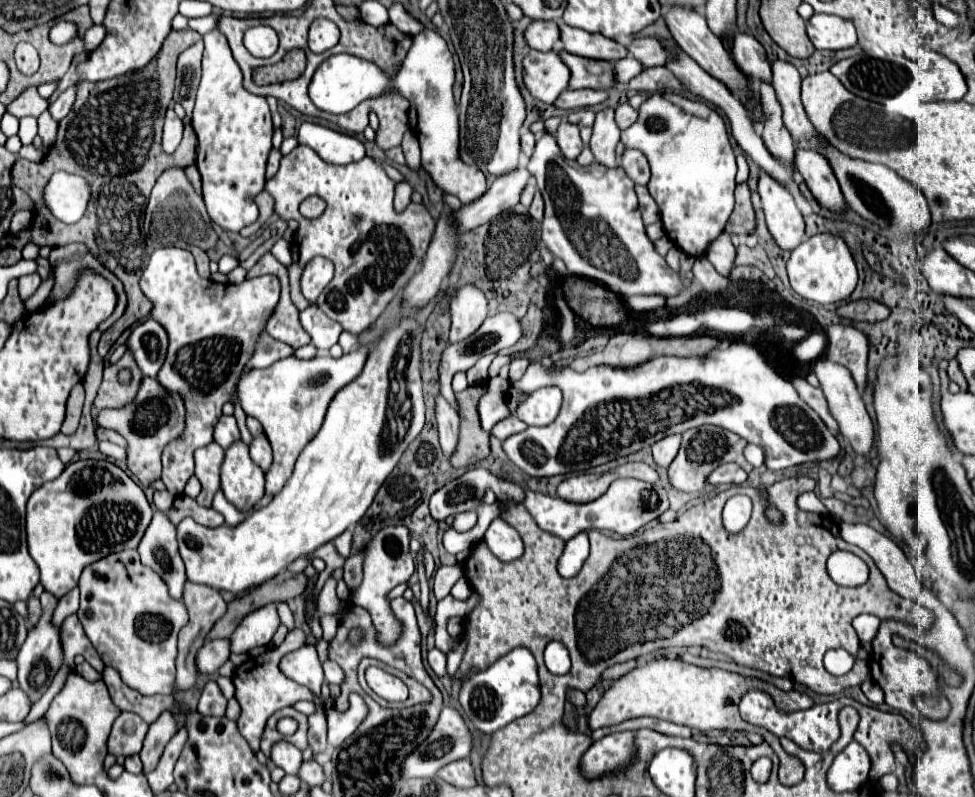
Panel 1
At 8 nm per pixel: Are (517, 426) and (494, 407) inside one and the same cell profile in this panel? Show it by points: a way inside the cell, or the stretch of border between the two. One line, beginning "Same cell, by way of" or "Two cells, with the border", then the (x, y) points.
Two cells, with the border (490, 433), (493, 426), (499, 420), (509, 416), (510, 407)

